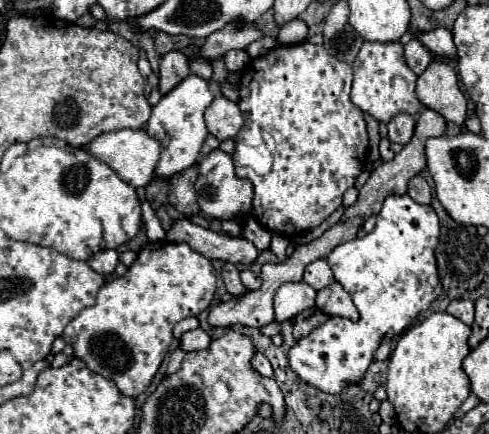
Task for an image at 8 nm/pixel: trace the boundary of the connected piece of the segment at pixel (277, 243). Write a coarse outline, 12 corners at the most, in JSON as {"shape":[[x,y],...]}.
{"shape":[[272,236],[270,250],[281,262],[287,259],[289,239]]}

